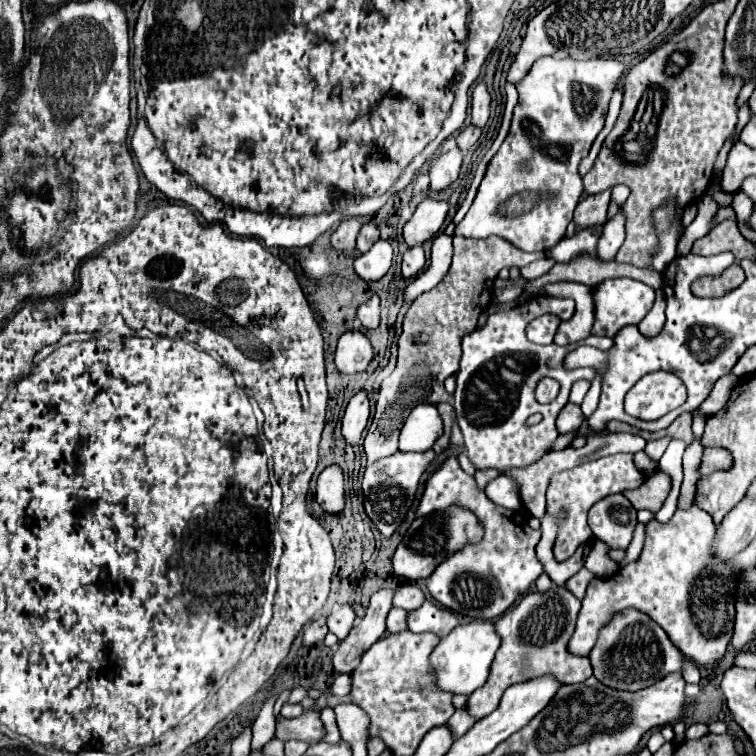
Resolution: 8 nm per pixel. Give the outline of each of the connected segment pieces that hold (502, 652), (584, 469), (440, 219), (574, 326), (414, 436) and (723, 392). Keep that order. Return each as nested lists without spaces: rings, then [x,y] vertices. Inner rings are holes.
[[[552,585],[552,589],[546,593],[526,593],[518,605],[514,605],[502,617],[498,617],[494,627],[502,639],[502,645],[496,651],[486,685],[476,689],[468,697],[464,709],[474,719],[482,719],[498,707],[506,687],[544,675],[552,675],[560,683],[580,683],[588,679],[592,675],[590,659],[576,657],[568,651],[568,639],[576,629],[578,611],[580,601],[566,587]]]
[[[616,453],[616,455],[600,457],[598,461],[588,461],[588,463],[582,463],[580,467],[570,469],[570,471],[556,473],[550,479],[548,493],[546,493],[546,497],[548,497],[548,513],[556,515],[560,511],[566,511],[564,527],[560,527],[556,543],[554,543],[556,559],[564,561],[564,559],[572,557],[574,551],[582,543],[588,543],[594,537],[588,523],[586,523],[586,515],[588,515],[588,509],[600,497],[606,497],[606,495],[612,495],[612,493],[622,493],[626,489],[638,489],[644,481],[646,481],[646,477],[644,477],[644,473],[640,473],[636,469],[632,453]]]
[[[426,197],[416,207],[412,219],[404,225],[404,241],[408,243],[408,247],[424,243],[430,237],[434,237],[442,229],[446,215],[448,215],[448,201]]]
[[[552,283],[546,285],[540,295],[570,295],[576,301],[576,313],[570,321],[560,323],[554,343],[558,345],[568,345],[586,339],[592,333],[592,323],[594,323],[594,299],[590,287],[582,283]]]
[[[416,405],[400,431],[400,451],[428,451],[442,433],[442,419],[434,405]]]
[[[728,373],[724,377],[720,377],[710,393],[710,397],[698,407],[698,413],[702,413],[704,417],[712,417],[716,415],[716,411],[720,411],[724,407],[724,403],[728,401],[730,393],[732,393],[732,387],[738,383],[738,377]]]

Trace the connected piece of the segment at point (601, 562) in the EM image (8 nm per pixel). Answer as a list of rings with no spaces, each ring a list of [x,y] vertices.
[[[602,541],[592,543],[592,551],[584,563],[588,571],[594,573],[594,577],[612,577],[618,571],[618,563],[614,563],[608,557],[608,547]]]

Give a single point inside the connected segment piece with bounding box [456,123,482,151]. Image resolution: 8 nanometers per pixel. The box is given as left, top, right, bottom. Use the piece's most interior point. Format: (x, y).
(469, 136)

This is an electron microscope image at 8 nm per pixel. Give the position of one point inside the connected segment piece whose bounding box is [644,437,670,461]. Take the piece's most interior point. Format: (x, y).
(655, 448)

